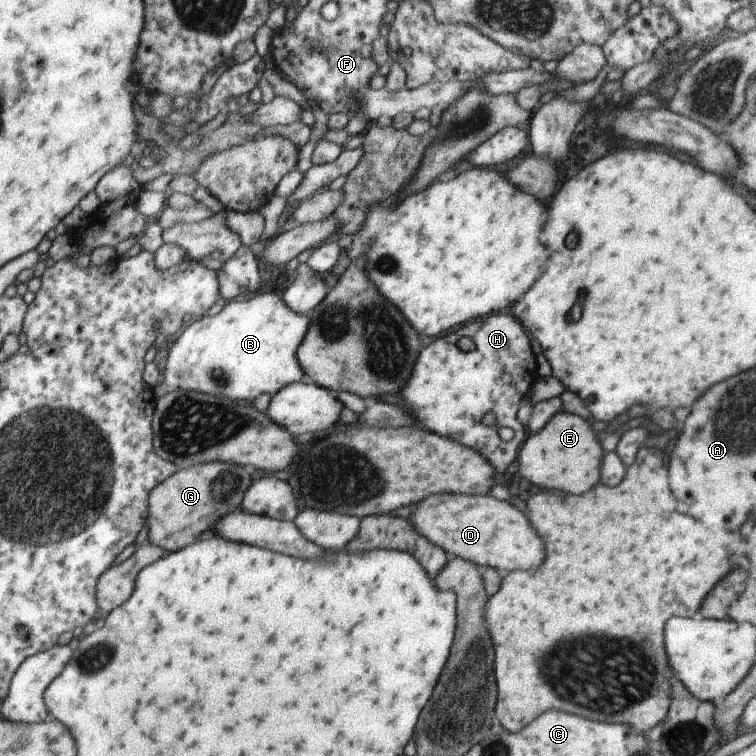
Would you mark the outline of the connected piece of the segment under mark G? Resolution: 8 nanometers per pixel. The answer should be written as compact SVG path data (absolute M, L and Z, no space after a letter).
M210 462L178 469L150 491L147 518L150 544L169 553L209 535L216 520L241 510L244 493L253 481L251 474L256 470L252 465L242 467L232 462Z

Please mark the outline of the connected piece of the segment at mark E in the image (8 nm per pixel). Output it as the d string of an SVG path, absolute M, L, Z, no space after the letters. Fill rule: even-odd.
M566 411L556 413L540 432L530 434L524 441L514 470L540 488L562 490L568 494L582 494L590 490L600 478L605 453L593 429L592 421L580 415Z

